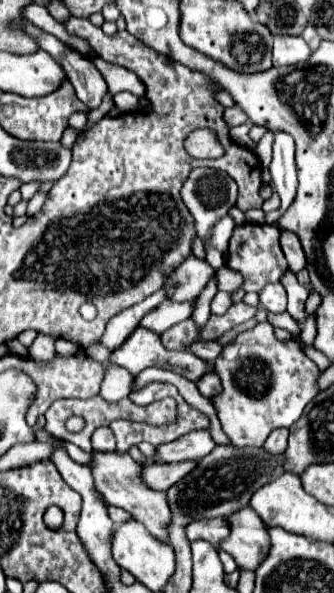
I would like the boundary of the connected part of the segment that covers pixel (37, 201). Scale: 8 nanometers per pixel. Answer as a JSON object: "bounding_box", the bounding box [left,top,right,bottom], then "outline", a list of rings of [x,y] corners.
{"bounding_box":[26,192,47,218],"outline":[[[37,192],[28,202],[26,216],[28,218],[34,217],[35,214],[41,210],[44,202],[46,201],[46,198],[47,194],[44,194],[43,192]]]}

